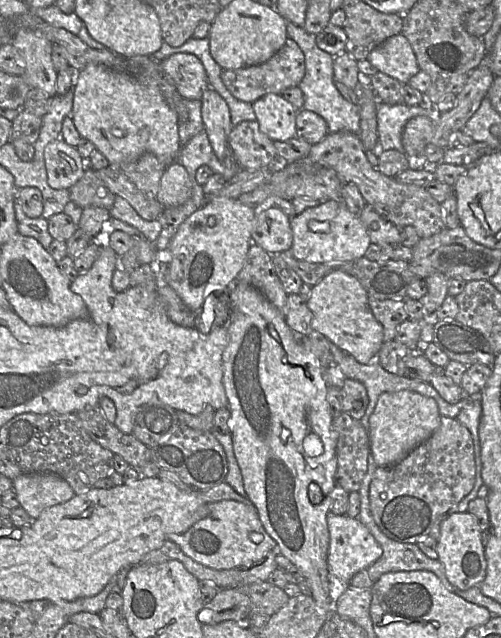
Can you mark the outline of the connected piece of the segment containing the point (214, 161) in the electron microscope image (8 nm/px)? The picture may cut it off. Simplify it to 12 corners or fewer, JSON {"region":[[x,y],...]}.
{"region":[[205,130],[182,146],[177,161],[192,182],[203,165],[231,179],[242,169],[215,155]]}

